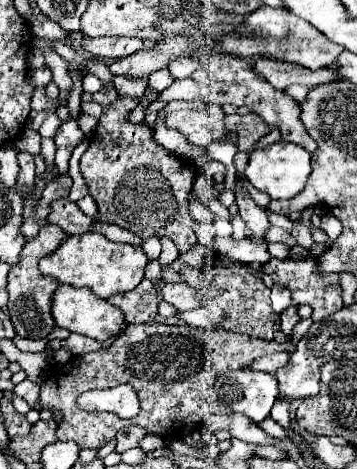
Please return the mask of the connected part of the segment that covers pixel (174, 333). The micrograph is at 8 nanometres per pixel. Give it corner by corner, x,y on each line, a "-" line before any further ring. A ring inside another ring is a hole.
147,322
147,324
127,324
125,332
119,334
119,338
109,346
109,348
101,348
97,352
91,354
79,354
73,356
67,364
51,364
43,376
41,382
41,390
39,390
39,406
47,408
51,412
59,412
61,414
61,422
57,428
57,438
59,440
73,440
79,444
79,448
103,448
103,444
107,444
109,440
115,438
115,434
127,426
127,424
137,424
143,426
147,432
151,434
159,434
167,440
183,440
189,432
197,430
203,420
209,414
215,414
215,396
209,392
209,388
213,386
215,378
223,372
223,370
237,370
237,368
249,368
249,362
253,362
255,358
279,352
279,350
289,350
293,352
295,346
291,342
287,344
277,344
277,342
265,342
261,338
253,338
253,336
245,336
245,334
233,334
229,330
201,330
201,328
193,328
193,326
167,326
167,324
159,324
159,322
-
119,384
131,384
139,396
141,402
141,412
131,418
131,420
123,420
115,414
109,412
85,412
83,408
79,408
77,398
79,394
87,392
87,390
95,390
95,388
113,388

